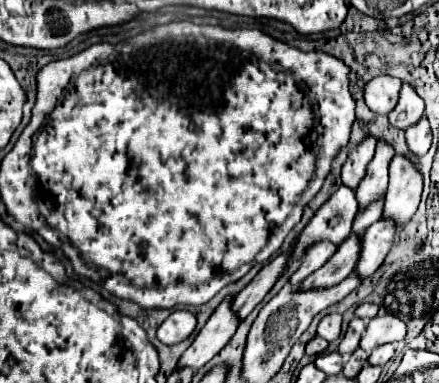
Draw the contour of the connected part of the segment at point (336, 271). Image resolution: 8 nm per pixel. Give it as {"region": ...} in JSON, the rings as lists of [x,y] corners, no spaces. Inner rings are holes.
{"region":[[[351,234],[333,254],[333,258],[321,266],[321,270],[315,270],[305,278],[305,282],[299,284],[299,292],[305,290],[319,290],[319,288],[331,288],[333,284],[339,284],[343,278],[353,274],[355,264],[359,258],[359,236]]]}

